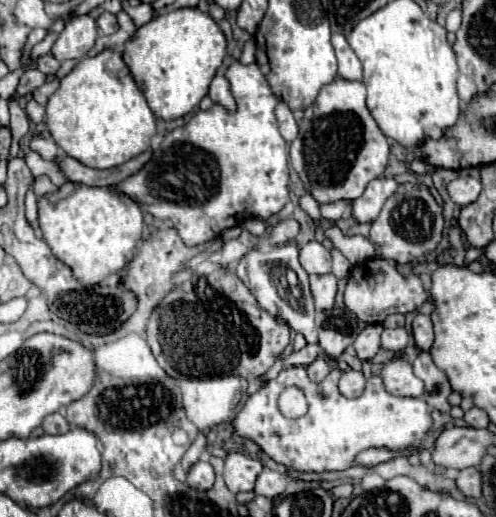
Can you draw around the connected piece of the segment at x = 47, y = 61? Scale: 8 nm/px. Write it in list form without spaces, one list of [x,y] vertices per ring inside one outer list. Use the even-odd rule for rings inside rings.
[[[45,54],[45,56],[41,56],[41,58],[37,60],[37,68],[39,68],[43,74],[53,76],[53,74],[59,70],[59,62],[57,62],[51,54]]]

